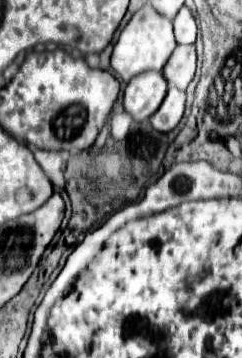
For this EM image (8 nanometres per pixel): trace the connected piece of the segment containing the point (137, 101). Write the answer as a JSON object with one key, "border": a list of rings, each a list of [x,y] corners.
{"border":[[[141,73],[127,83],[123,91],[123,107],[135,121],[149,121],[165,99],[167,83],[161,73]]]}

